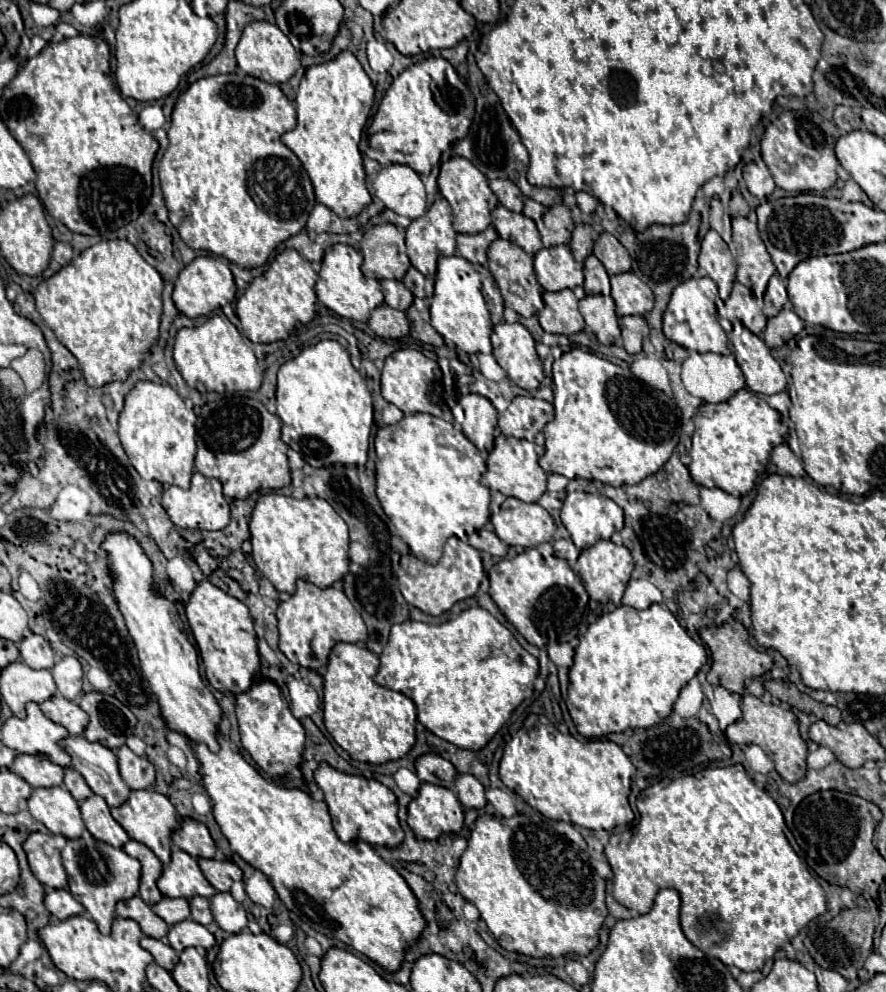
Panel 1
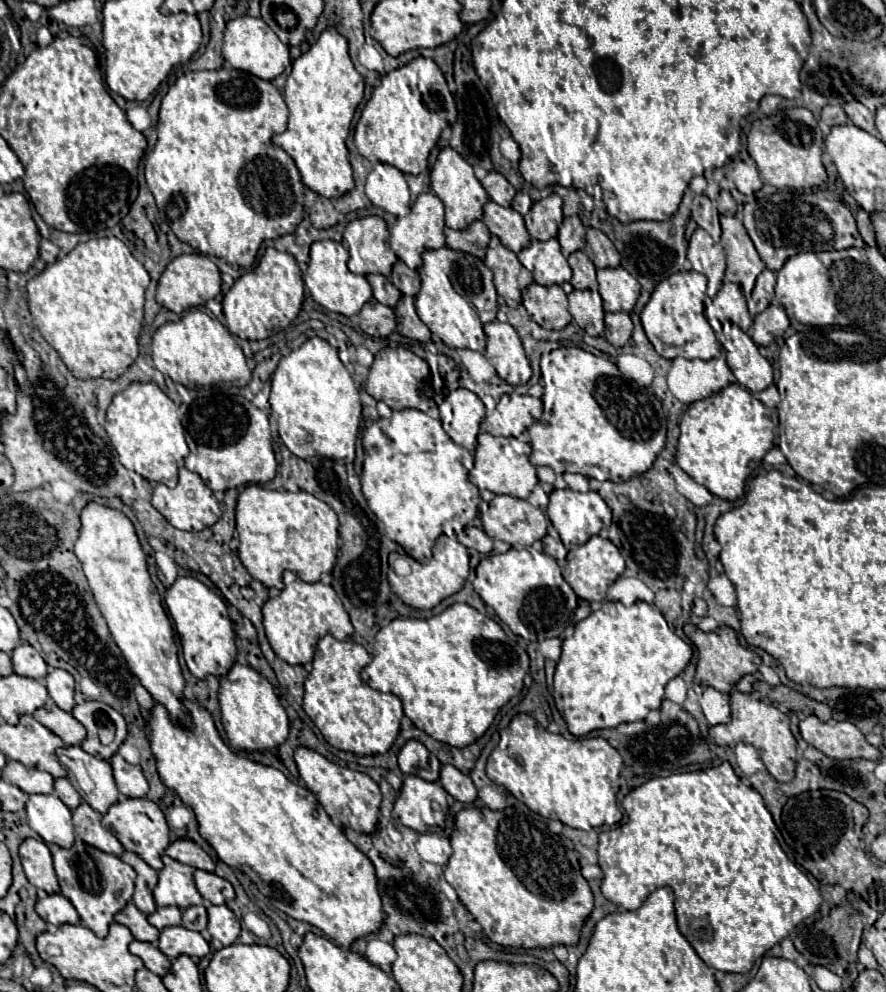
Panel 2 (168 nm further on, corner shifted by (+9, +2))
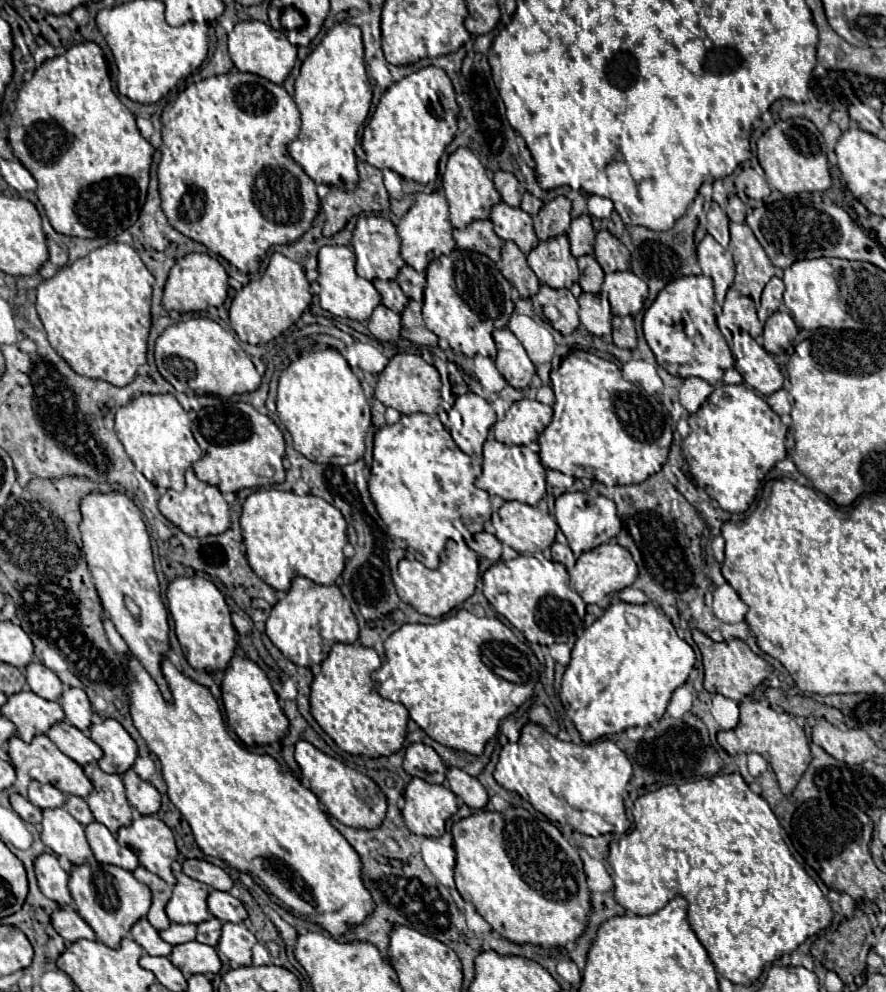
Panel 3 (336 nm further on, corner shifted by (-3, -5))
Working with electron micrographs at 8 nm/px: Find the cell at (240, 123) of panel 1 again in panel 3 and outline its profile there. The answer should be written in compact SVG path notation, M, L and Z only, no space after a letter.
M226 73L226 75L216 75L216 77L208 77L202 79L198 83L192 83L190 87L186 87L178 99L174 101L172 107L168 107L162 113L162 139L164 139L164 147L162 147L162 161L158 165L158 181L160 181L160 197L162 197L162 211L168 217L168 223L180 231L182 235L190 237L196 243L202 243L210 253L216 253L220 257L224 257L228 263L236 265L242 273L258 273L260 269L260 259L266 255L266 251L272 245L286 245L286 243L294 243L298 241L312 225L316 213L318 213L318 195L316 195L316 183L306 175L306 171L288 155L286 145L290 141L294 141L300 133L300 113L296 109L296 103L292 101L292 97L286 93L286 89L282 85L276 85L264 77L252 75L252 73Z

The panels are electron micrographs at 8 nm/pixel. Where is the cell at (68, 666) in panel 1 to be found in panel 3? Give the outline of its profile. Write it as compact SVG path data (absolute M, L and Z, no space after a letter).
M66 687L62 697L60 697L60 705L62 705L64 713L66 713L66 721L70 725L78 727L80 731L88 733L92 707L90 707L88 695L84 693L84 689L80 689L80 687Z

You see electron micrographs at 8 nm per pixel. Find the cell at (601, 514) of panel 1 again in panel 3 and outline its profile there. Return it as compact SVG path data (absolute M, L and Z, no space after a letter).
M588 491L562 493L556 499L556 513L554 515L556 515L558 527L566 535L568 545L576 557L580 557L584 551L590 551L590 549L614 539L622 529L622 521L616 515L614 501L604 495L590 495Z

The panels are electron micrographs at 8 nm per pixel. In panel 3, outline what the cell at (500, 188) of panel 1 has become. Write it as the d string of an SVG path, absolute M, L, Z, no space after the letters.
M496 171L492 181L494 181L494 187L496 187L496 191L500 193L500 197L502 197L502 201L506 205L520 207L520 201L522 201L522 195L524 195L524 187L518 183L518 179L512 173Z

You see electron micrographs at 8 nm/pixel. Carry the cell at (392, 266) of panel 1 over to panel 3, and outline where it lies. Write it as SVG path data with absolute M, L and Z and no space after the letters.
M360 217L354 229L352 247L356 253L356 273L368 281L374 279L396 279L398 271L404 267L404 259L400 255L400 237L392 221L384 217Z

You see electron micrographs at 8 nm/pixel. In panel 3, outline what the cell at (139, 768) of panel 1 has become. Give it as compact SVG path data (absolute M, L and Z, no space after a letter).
M128 769L122 779L130 805L136 807L142 815L154 815L160 809L160 793L152 783L140 779L132 769Z

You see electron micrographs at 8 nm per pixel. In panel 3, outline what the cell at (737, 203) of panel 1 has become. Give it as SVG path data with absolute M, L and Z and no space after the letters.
M732 196L729 198L726 213L730 221L738 223L744 222L746 218L746 210L746 205L738 196Z

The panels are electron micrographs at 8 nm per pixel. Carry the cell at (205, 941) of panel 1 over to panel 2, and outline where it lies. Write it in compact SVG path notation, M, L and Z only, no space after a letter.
M174 926L174 928L164 928L160 932L158 948L172 960L176 956L198 956L204 958L210 952L208 942L202 938L200 932L186 930L184 926Z

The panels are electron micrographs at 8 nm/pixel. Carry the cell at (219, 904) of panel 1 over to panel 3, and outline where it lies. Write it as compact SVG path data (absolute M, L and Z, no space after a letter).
M224 923L218 949L236 965L252 965L252 945L256 937L244 923Z

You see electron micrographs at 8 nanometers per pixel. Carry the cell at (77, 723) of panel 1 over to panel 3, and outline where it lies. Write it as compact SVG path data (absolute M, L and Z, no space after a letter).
M66 721L52 725L46 735L58 745L58 749L62 753L72 757L80 765L98 761L102 757L102 749L90 737L86 737L78 727L70 725Z

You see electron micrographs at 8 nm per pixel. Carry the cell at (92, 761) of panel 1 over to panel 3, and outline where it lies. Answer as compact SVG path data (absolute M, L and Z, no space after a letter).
M98 763L84 765L84 773L94 785L92 795L86 799L94 819L104 823L112 833L116 833L122 825L132 823L132 807L126 799L122 777L104 773Z

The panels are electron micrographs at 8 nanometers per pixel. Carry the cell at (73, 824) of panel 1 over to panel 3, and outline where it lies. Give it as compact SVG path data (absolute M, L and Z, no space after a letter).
M64 807L44 809L40 839L56 855L66 855L72 863L84 863L90 855L84 825L80 825Z

